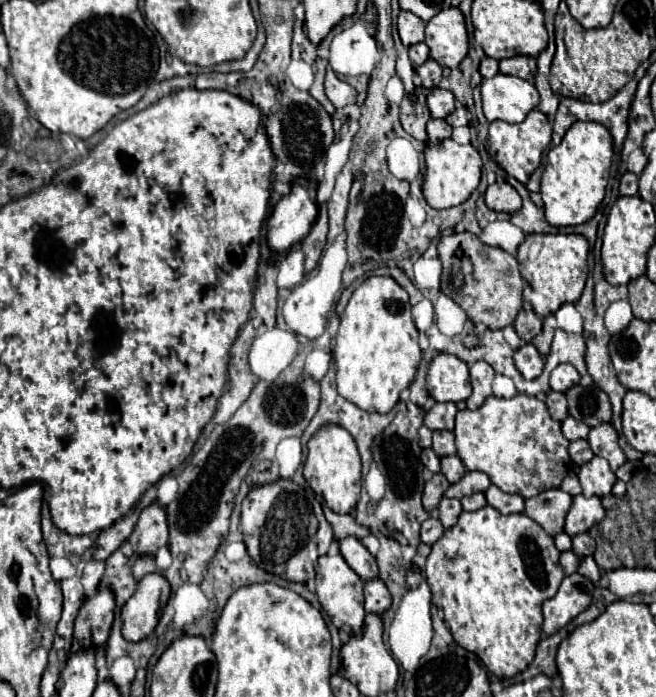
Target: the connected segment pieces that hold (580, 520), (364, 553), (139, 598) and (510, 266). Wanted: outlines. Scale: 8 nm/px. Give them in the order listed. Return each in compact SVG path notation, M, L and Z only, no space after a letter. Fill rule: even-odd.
M575 495L573 505L565 519L565 533L571 537L579 535L579 533L587 533L603 517L605 517L605 513L603 513L603 505L601 505L599 497L587 499L583 495Z
M345 537L339 541L341 545L341 555L343 559L349 563L349 567L363 579L363 581L371 581L377 577L379 569L377 569L377 561L375 557L361 545L361 541L357 537Z
M149 573L137 583L137 591L121 611L123 637L141 641L155 631L163 611L163 599L169 599L171 585L161 573Z
M467 231L441 237L437 253L443 263L441 291L463 307L475 325L483 323L489 329L503 329L515 321L523 305L523 277L519 275L519 263L511 253L485 245L477 235Z

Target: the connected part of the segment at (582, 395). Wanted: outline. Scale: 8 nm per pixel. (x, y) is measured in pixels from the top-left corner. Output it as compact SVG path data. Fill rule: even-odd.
M575 385L569 391L565 391L569 401L569 415L577 421L587 423L589 427L597 427L601 423L611 421L611 403L605 391L601 391L597 385L581 387Z

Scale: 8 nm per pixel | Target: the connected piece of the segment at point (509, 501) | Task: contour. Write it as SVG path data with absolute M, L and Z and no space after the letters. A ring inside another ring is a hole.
M491 485L485 491L485 497L487 497L487 503L491 507L495 507L497 511L501 511L503 515L511 515L511 513L521 513L523 511L523 497L521 495L505 493L505 491L501 491L495 485Z

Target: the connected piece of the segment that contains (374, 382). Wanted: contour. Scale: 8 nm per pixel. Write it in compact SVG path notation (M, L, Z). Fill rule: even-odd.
M369 277L351 295L333 345L339 395L365 411L389 413L421 361L409 295L391 277Z

